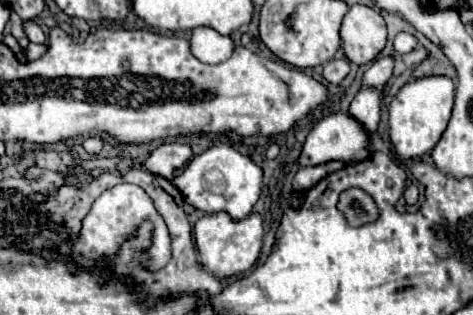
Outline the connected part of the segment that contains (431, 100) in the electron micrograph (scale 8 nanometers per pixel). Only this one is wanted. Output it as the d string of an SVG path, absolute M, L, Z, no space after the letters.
M423 76L405 82L389 104L389 136L395 152L409 160L433 150L447 128L455 98L455 84L449 76Z

